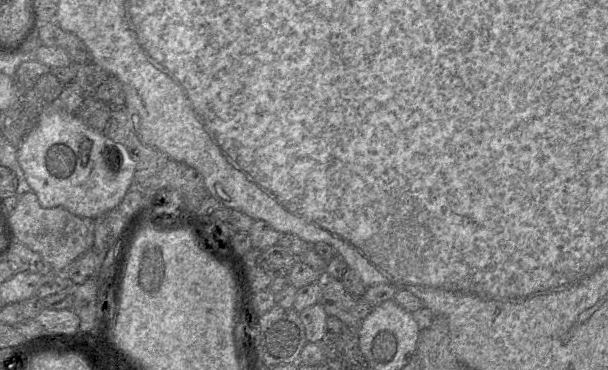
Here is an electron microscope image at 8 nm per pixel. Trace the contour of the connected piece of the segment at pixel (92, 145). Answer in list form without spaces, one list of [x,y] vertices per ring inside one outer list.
[[[77,113],[43,115],[17,148],[17,159],[42,207],[62,207],[74,215],[95,219],[116,209],[135,184],[136,163],[104,131],[89,127]]]

